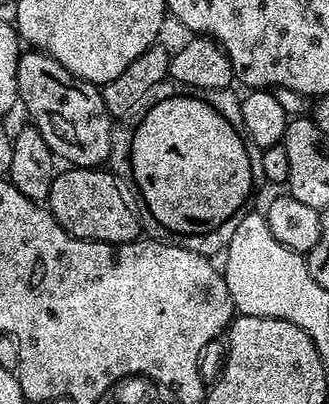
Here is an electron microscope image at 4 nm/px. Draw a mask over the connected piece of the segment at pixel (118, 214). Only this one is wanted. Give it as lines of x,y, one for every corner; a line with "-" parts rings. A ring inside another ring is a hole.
75,166
61,171
52,179
46,207
52,217
71,236
80,240
101,240
103,244
130,244
141,235
140,220
124,197
120,184
112,172
100,172
99,167
78,168

